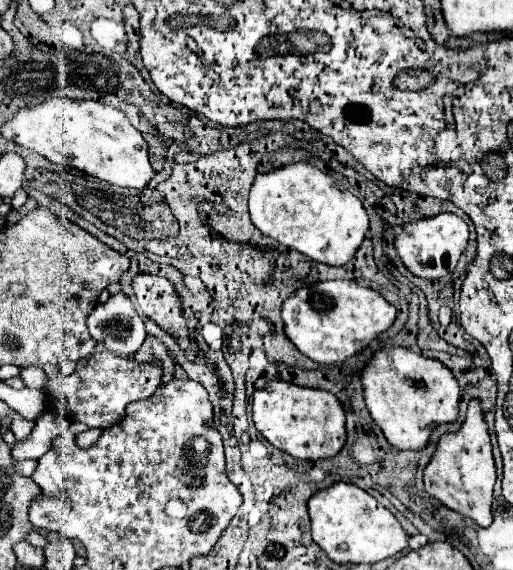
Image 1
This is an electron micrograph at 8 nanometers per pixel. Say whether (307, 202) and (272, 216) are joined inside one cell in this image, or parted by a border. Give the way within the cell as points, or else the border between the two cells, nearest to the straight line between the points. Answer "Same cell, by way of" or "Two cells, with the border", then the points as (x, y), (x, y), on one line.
Same cell, by way of (302, 196), (277, 205)

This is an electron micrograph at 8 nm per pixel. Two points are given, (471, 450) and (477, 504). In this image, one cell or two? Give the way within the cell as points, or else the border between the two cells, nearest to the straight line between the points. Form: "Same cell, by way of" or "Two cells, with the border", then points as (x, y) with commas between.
Same cell, by way of (470, 477)

